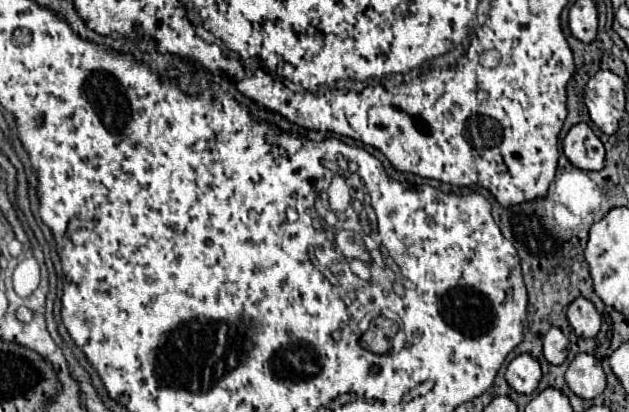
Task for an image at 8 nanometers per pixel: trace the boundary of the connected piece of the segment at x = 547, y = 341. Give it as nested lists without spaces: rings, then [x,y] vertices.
[[[551,327],[543,337],[543,355],[551,365],[561,365],[569,353],[569,339],[561,333],[559,327]]]

